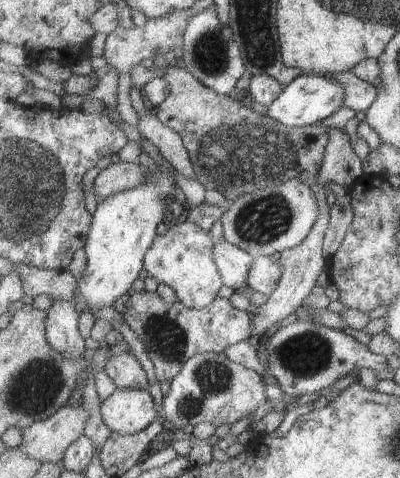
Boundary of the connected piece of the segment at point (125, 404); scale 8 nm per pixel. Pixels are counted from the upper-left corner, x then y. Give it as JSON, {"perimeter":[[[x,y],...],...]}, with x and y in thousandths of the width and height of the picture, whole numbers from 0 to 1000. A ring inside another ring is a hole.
{"perimeter":[[[295,814],[258,839],[253,864],[268,904],[333,910],[368,897],[400,874],[385,833],[355,814]]]}

